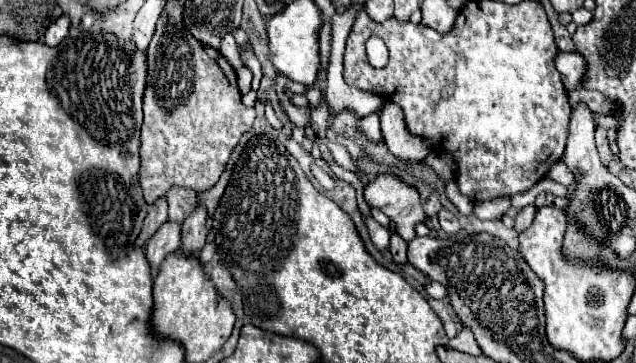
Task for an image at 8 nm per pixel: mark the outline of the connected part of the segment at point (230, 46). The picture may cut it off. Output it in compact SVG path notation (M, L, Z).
M232 35L222 37L222 45L220 45L218 51L226 57L226 61L230 61L232 69L240 69L242 67L242 61L240 61L240 55L238 55L238 49L236 49L236 41L234 41Z

